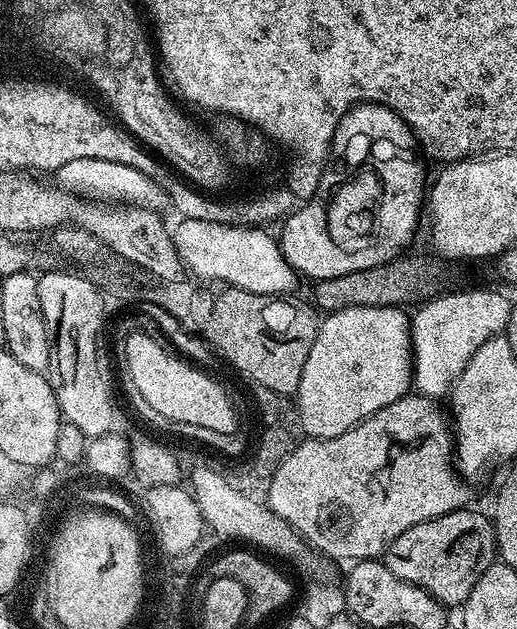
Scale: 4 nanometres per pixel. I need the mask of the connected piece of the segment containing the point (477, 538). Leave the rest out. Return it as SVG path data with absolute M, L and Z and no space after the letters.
M474 507L459 508L456 512L450 512L444 516L438 516L432 520L426 520L420 524L409 526L405 534L388 546L385 553L385 563L393 574L397 574L399 580L409 582L421 590L428 592L433 598L440 600L444 606L461 606L469 598L473 586L477 586L477 578L489 570L489 566L496 563L497 549L495 547L495 525L490 515L482 516L474 512Z

